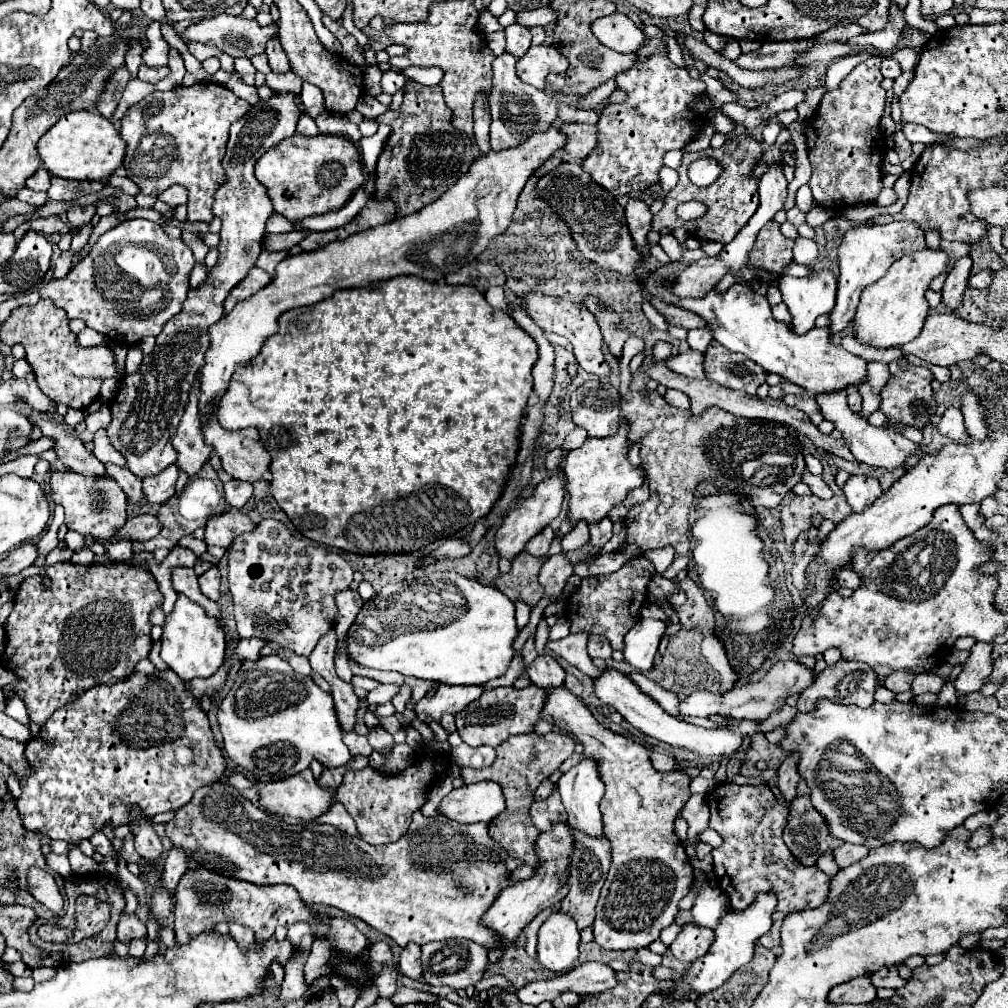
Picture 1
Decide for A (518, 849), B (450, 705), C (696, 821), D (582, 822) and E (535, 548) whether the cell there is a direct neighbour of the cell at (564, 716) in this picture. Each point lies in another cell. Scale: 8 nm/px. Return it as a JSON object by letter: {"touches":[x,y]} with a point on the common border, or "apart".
{"A":{"touches":[568,733]},"B":"apart","C":{"touches":[685,851]},"D":{"touches":[603,793]},"E":"apart"}

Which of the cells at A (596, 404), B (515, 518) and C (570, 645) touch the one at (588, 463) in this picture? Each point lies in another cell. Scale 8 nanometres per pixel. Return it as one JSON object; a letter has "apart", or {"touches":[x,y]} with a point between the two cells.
{"A":{"touches":[607,436]},"B":{"touches":[564,475]},"C":"apart"}

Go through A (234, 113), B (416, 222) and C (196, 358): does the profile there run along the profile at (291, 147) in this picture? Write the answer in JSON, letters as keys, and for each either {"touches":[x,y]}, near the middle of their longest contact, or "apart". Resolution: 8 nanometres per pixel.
{"A":"apart","B":"apart","C":{"touches":[257,178]}}

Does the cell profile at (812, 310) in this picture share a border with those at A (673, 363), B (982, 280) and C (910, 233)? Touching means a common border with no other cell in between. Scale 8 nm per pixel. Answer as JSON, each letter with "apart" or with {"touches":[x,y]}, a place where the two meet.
{"A":"apart","B":"apart","C":{"touches":[835,297]}}

